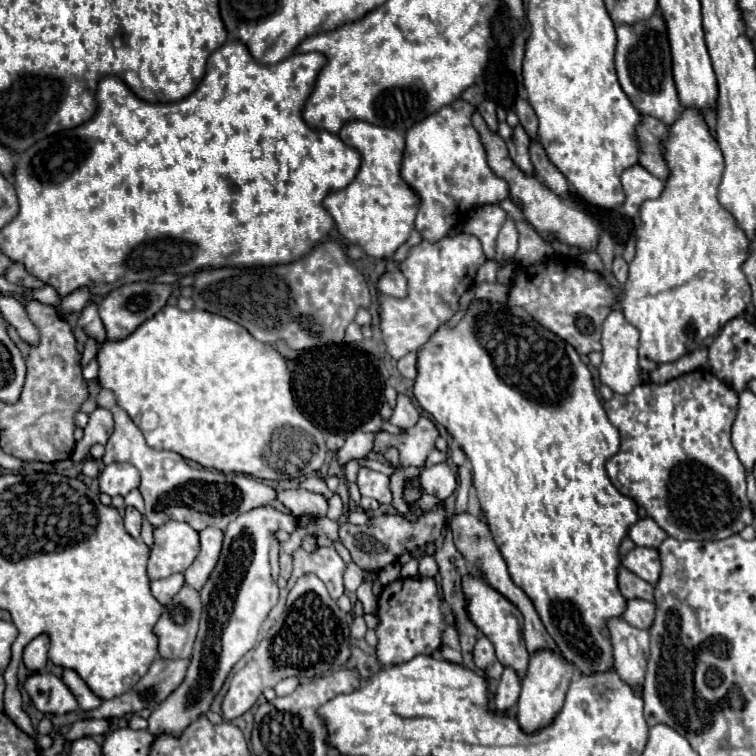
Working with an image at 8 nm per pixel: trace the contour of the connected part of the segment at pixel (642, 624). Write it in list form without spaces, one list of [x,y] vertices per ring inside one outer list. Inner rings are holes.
[[[628,600],[624,620],[636,628],[650,630],[652,620],[654,620],[654,612],[656,612],[654,604],[650,604],[646,600]]]

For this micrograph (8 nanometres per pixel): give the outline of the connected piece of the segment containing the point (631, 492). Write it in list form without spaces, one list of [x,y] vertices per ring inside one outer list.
[[[694,370],[690,374],[684,374],[684,376],[678,376],[666,384],[640,384],[636,386],[630,394],[614,394],[612,400],[604,402],[604,408],[606,408],[606,414],[608,414],[608,420],[618,428],[620,432],[620,438],[622,438],[622,444],[620,444],[620,450],[618,454],[614,454],[608,462],[606,462],[606,472],[612,480],[612,484],[616,486],[616,490],[632,500],[636,500],[648,516],[652,516],[652,520],[656,520],[656,524],[668,532],[668,536],[676,538],[676,540],[722,540],[722,538],[728,538],[732,534],[738,534],[740,530],[744,530],[746,526],[750,526],[754,522],[754,514],[752,514],[752,504],[750,500],[746,498],[746,474],[744,474],[744,466],[740,464],[738,456],[736,456],[736,450],[732,448],[732,442],[730,442],[730,428],[732,428],[732,422],[736,420],[736,408],[738,408],[738,394],[722,384],[712,372],[708,370]]]

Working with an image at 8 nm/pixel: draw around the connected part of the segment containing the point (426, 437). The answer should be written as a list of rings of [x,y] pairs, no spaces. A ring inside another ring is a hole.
[[[422,416],[416,426],[406,428],[402,434],[378,432],[374,438],[372,452],[384,454],[388,448],[396,448],[400,452],[400,466],[418,466],[422,468],[426,456],[434,450],[434,442],[438,438],[438,428],[426,416]]]

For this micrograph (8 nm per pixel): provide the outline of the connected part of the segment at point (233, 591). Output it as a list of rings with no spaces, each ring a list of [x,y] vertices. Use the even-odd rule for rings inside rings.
[[[260,506],[254,508],[242,516],[238,516],[234,522],[228,524],[228,530],[224,532],[224,546],[222,546],[222,554],[220,560],[214,568],[214,572],[210,574],[208,582],[204,584],[204,588],[200,590],[200,598],[202,598],[202,620],[200,620],[200,630],[194,642],[194,654],[192,654],[192,662],[188,666],[186,678],[184,682],[158,706],[152,710],[152,714],[148,716],[148,732],[156,738],[162,734],[168,736],[180,736],[180,732],[184,732],[184,728],[188,728],[188,724],[192,724],[194,720],[198,720],[200,716],[204,716],[210,710],[212,700],[216,698],[216,694],[220,692],[226,676],[230,674],[232,666],[256,644],[258,632],[262,622],[266,620],[268,612],[272,610],[272,606],[278,602],[278,554],[280,554],[280,544],[276,540],[276,530],[296,530],[296,518],[292,518],[290,514],[270,508],[270,506]]]

